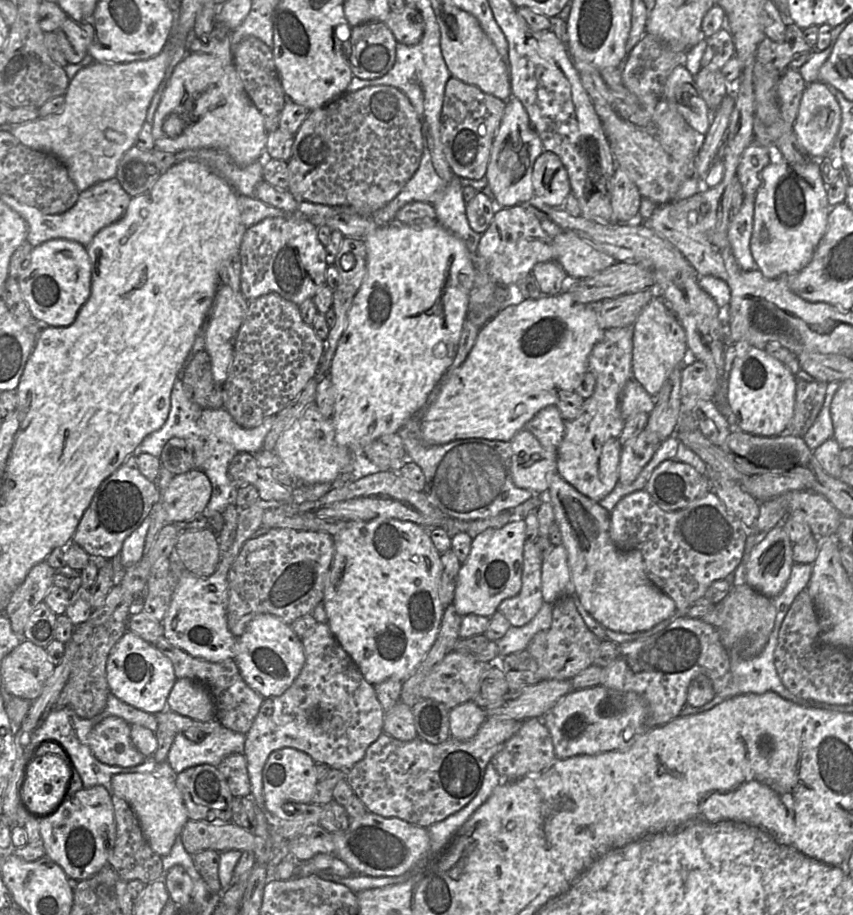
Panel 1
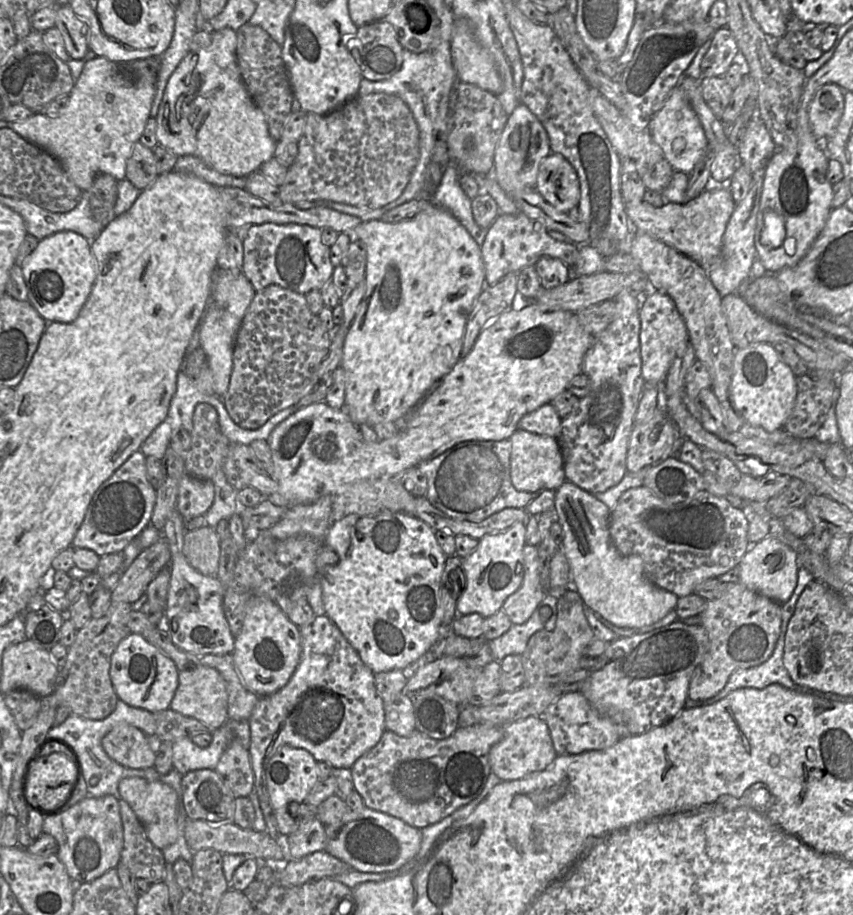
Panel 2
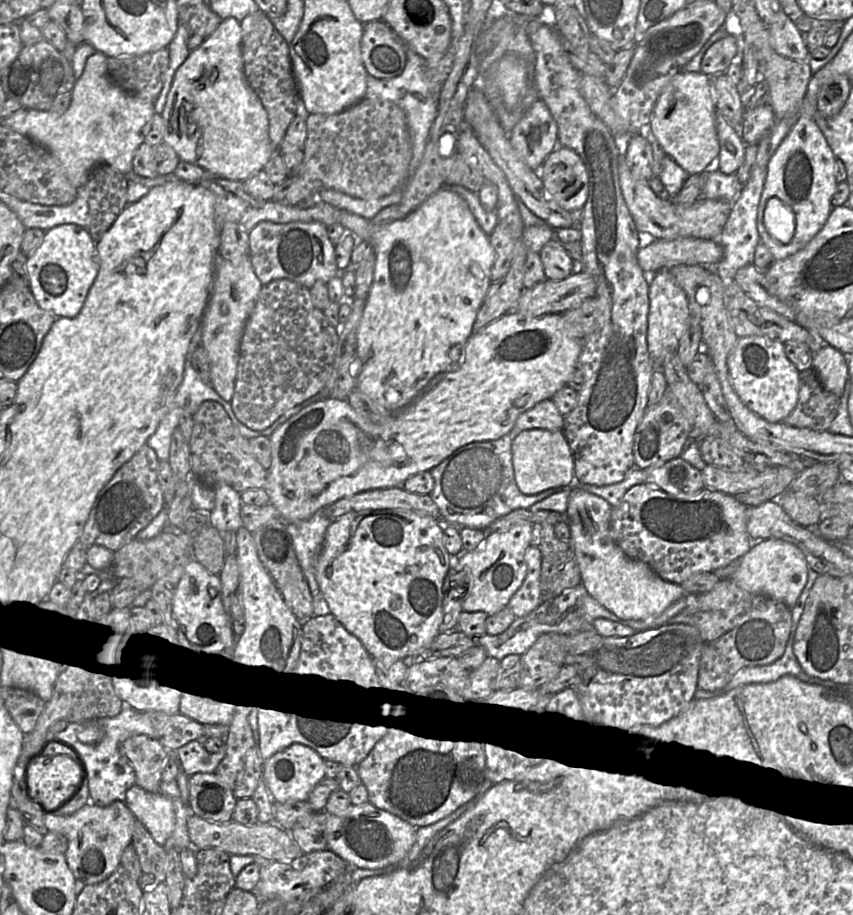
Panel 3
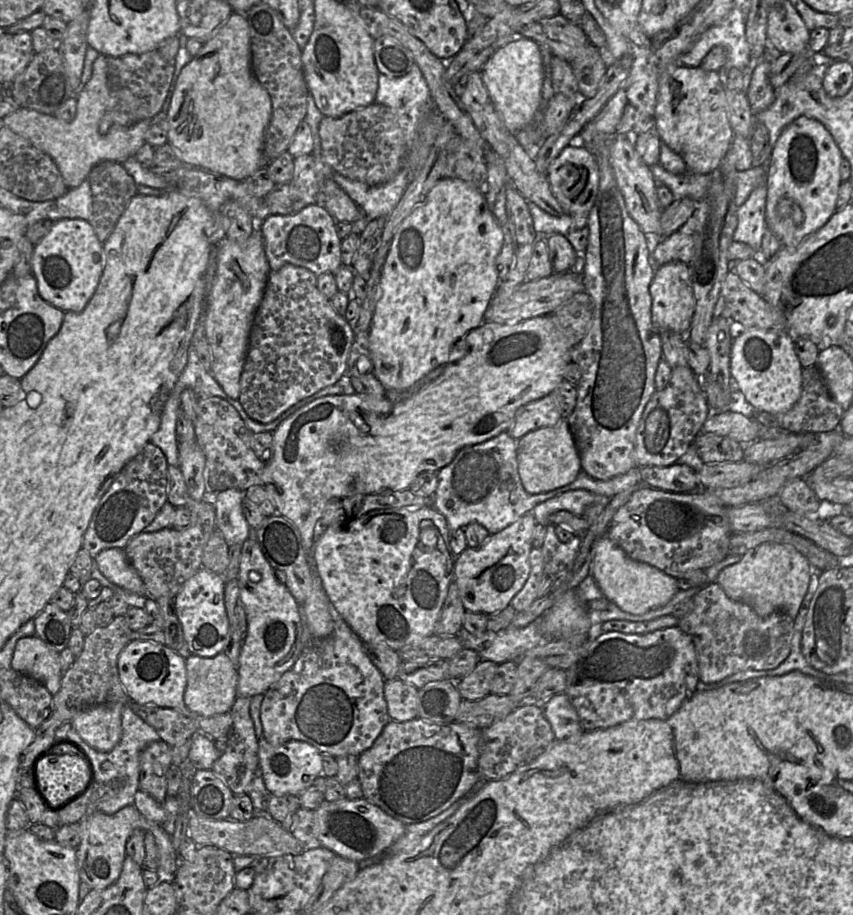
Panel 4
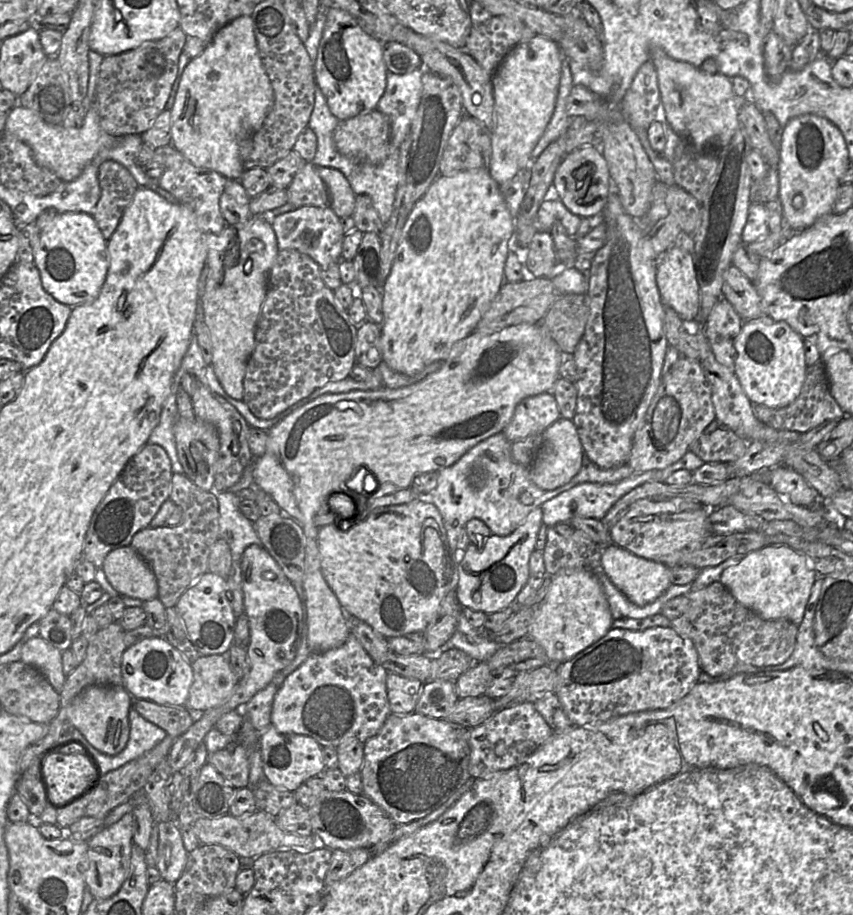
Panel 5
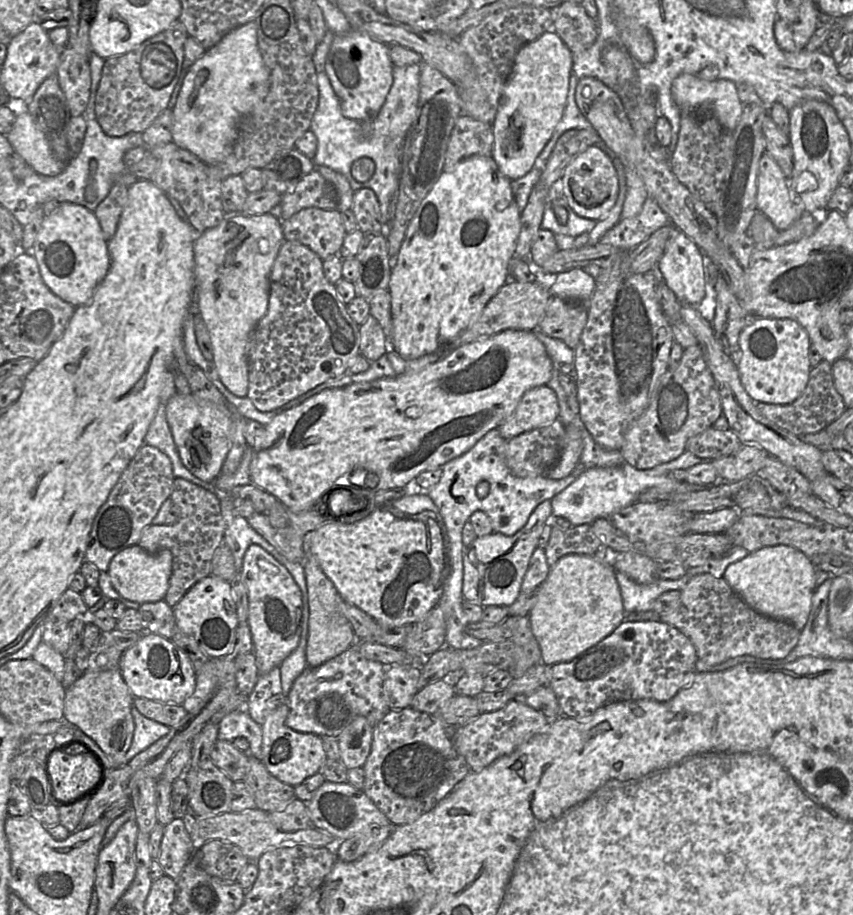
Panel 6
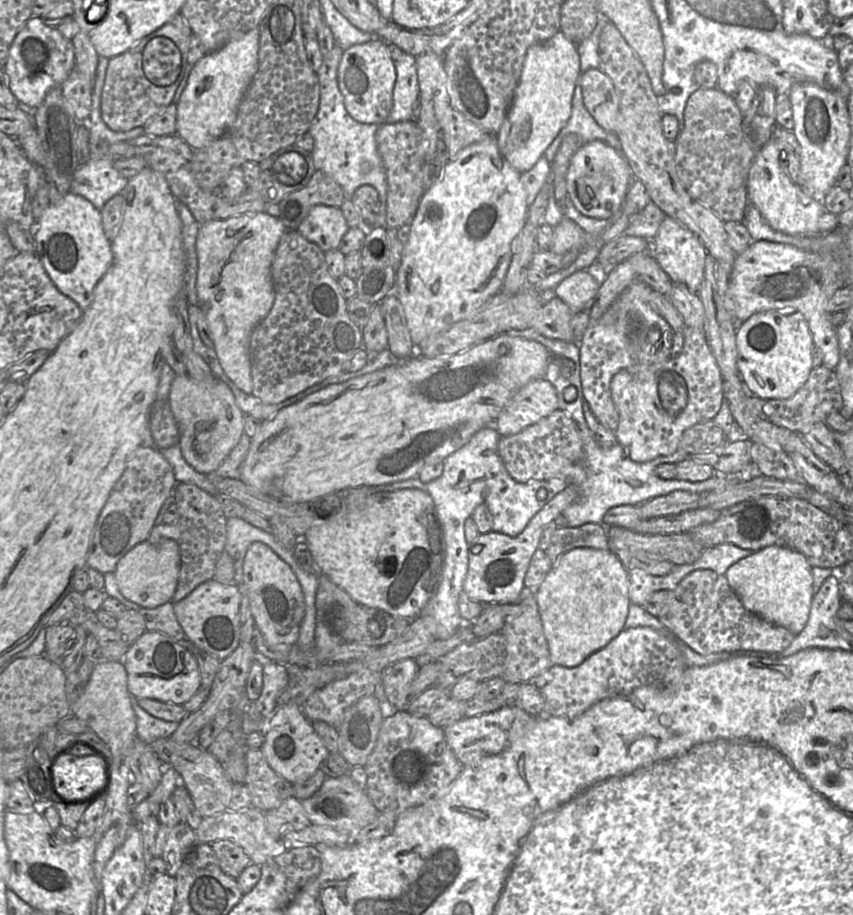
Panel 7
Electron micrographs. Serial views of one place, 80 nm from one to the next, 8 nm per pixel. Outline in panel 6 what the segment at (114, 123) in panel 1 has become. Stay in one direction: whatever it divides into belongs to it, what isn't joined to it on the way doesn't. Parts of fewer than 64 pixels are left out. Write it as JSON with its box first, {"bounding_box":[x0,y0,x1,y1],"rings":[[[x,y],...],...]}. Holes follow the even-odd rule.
{"bounding_box":[6,112,68,176],"rings":[[[30,112],[18,114],[6,136],[15,151],[38,173],[56,176],[68,165],[53,155],[48,139],[37,126]]]}

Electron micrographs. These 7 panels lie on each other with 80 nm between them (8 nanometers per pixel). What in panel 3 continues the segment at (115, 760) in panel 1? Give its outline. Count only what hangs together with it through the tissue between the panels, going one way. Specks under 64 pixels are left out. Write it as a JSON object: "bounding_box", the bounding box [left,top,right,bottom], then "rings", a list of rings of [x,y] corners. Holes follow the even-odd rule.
{"bounding_box":[120,734,170,793],"rings":[[[140,734],[124,740],[120,752],[134,769],[136,784],[148,792],[160,793],[162,773],[170,750],[159,740]]]}

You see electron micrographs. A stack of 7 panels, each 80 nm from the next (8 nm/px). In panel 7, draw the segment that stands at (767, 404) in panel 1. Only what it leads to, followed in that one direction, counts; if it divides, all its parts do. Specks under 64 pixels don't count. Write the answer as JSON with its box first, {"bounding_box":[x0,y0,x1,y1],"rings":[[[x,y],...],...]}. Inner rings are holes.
{"bounding_box":[737,310,813,400],"rings":[[[769,310],[753,315],[737,334],[737,365],[746,390],[763,400],[790,398],[805,384],[813,369],[813,347],[809,325],[800,313]]]}

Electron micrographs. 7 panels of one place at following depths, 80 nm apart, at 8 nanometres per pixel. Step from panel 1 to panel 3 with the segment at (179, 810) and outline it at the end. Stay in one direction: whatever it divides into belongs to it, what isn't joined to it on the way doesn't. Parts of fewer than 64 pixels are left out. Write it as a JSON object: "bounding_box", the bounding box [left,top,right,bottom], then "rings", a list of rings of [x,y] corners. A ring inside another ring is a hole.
{"bounding_box":[125,784,175,845],"rings":[[[135,784],[126,792],[125,804],[159,845],[164,845],[175,828],[172,801],[162,793],[148,792]]]}

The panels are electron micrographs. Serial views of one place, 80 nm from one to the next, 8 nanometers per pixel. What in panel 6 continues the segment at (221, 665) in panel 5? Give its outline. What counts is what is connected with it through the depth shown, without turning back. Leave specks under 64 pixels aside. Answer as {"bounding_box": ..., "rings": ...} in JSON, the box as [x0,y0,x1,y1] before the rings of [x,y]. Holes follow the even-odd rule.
{"bounding_box":[183,659,217,715],"rings":[[[210,659],[196,673],[196,687],[193,694],[185,700],[183,707],[190,715],[198,714],[211,698],[217,684],[217,666]]]}

